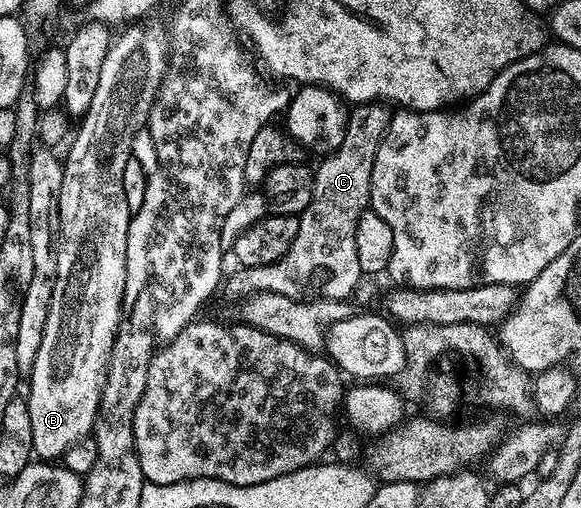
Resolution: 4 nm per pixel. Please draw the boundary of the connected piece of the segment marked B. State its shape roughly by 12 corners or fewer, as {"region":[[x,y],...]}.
{"region":[[138,21],[109,45],[55,220],[27,376],[31,445],[90,438],[121,324],[125,170],[169,69]]}

